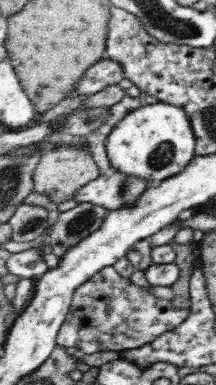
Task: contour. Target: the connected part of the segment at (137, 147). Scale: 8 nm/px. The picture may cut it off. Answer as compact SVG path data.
M157 102L136 106L107 135L105 150L111 166L125 176L158 184L181 172L196 155L191 123L182 108Z

